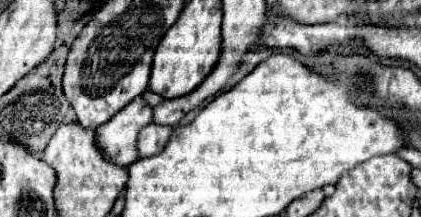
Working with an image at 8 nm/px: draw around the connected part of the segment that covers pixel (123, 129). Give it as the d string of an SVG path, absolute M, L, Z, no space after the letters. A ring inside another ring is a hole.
M141 97L133 99L119 115L111 117L109 123L95 129L95 145L99 145L113 163L129 167L137 159L137 133L153 123L151 115L153 109Z

